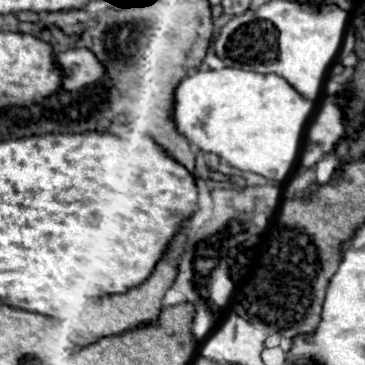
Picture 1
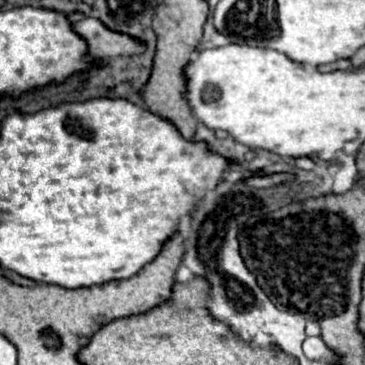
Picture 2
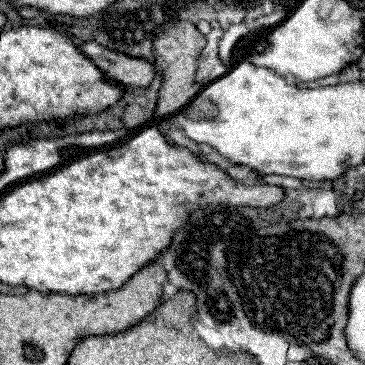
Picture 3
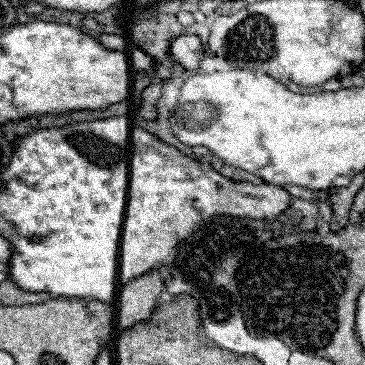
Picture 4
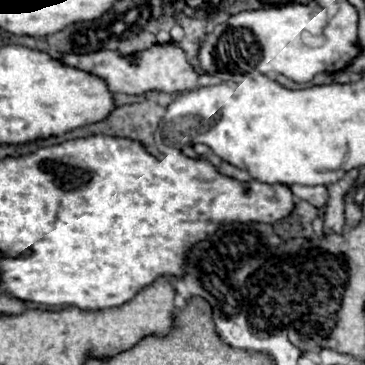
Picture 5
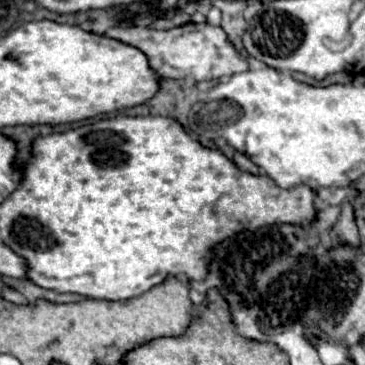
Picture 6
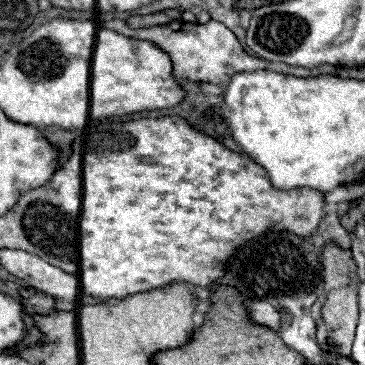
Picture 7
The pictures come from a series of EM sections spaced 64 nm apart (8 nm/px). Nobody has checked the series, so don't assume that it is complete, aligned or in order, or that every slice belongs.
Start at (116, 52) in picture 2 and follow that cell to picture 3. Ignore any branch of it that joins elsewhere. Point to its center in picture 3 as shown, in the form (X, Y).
(130, 72)

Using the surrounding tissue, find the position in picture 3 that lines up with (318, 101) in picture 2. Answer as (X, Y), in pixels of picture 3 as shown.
(301, 121)

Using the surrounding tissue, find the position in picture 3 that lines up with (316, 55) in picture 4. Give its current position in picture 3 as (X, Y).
(318, 45)

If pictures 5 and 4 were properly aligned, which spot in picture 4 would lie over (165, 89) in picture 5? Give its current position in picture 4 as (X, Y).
(185, 72)

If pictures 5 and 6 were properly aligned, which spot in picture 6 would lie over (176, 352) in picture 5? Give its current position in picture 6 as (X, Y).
(182, 348)

